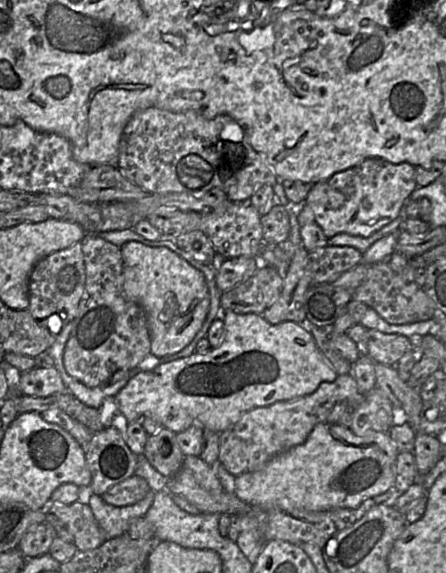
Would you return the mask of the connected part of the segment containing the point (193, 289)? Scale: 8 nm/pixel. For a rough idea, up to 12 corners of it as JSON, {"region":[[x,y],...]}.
{"region":[[121,247],[123,292],[151,351],[183,350],[210,307],[204,274],[167,247]]}

